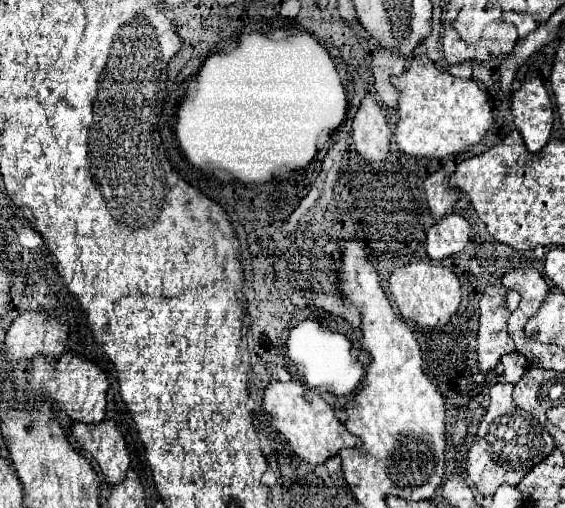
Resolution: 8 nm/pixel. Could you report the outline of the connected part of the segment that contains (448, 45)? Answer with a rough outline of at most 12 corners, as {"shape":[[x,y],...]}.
{"shape":[[444,21],[444,55],[450,65],[458,65],[466,53],[464,43]]}

